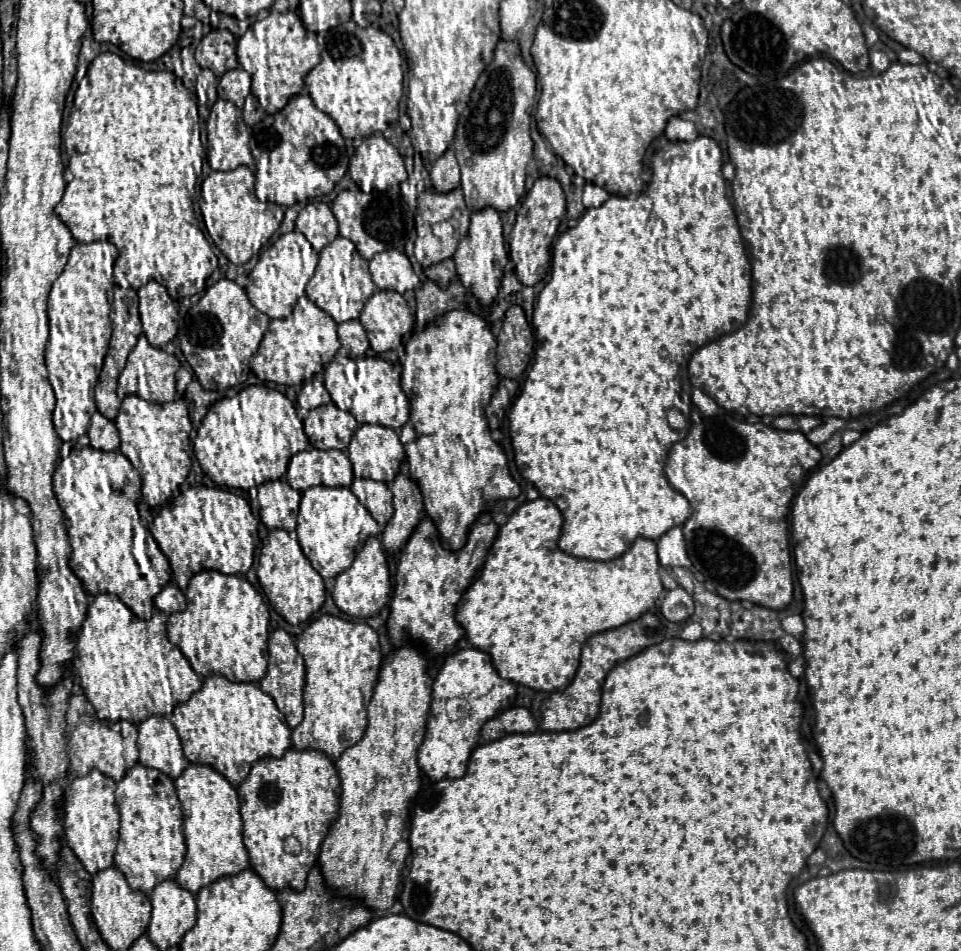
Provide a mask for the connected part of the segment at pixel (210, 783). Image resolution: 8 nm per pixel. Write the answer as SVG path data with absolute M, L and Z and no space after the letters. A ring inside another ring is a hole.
M191 764L189 768L185 768L183 774L175 780L175 788L185 816L183 834L187 844L185 862L179 868L175 882L191 894L197 894L199 890L211 886L217 878L235 876L247 870L249 856L241 836L243 826L237 790L219 772L199 764Z

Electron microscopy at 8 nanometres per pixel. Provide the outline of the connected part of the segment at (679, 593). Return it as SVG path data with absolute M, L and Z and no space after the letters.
M677 586L663 596L661 614L665 620L681 624L693 616L693 598L681 586Z

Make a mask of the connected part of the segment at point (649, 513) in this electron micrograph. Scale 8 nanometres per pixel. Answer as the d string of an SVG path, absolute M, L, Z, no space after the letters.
M699 136L697 140L693 142L667 142L661 150L655 152L653 160L651 160L651 170L653 170L653 178L647 186L647 190L635 198L635 200L629 200L629 198L623 198L623 196L609 196L599 208L589 208L585 212L585 216L579 220L579 224L575 228L571 228L569 232L565 232L557 238L555 246L553 246L553 268L551 268L551 282L541 290L539 298L537 298L537 304L535 304L535 312L533 312L533 326L535 326L535 334L537 334L537 350L535 350L535 364L531 368L531 372L527 374L527 380L525 380L525 386L521 390L521 394L517 396L517 400L513 402L511 406L511 412L509 412L509 424L511 424L511 440L513 440L513 452L515 452L515 464L519 468L519 474L533 482L535 488L541 492L541 496L549 498L563 514L565 518L565 524L563 524L563 534L559 538L559 548L571 556L577 556L577 558L589 558L589 560L613 560L613 558L619 558L639 536L643 538L651 538L651 540L657 540L661 534L665 534L669 528L673 526L681 526L689 516L691 516L691 506L687 502L685 496L681 496L675 488L671 488L671 484L667 482L667 476L665 476L665 458L667 458L667 452L669 448L675 444L675 442L681 442L687 432L685 430L673 430L667 422L667 412L671 408L677 408L685 418L689 418L689 410L691 410L691 382L687 378L687 364L689 364L689 358L693 356L693 352L697 352L697 348L709 344L711 340L717 340L729 332L735 332L739 330L747 316L749 316L749 306L751 306L751 264L749 264L749 258L747 258L747 252L745 252L745 244L743 244L743 238L741 238L741 232L739 232L739 224L737 224L737 216L735 216L735 210L727 198L727 182L723 178L723 172L721 172L721 164L723 164L723 156L721 156L721 148L719 144L709 138L709 136Z

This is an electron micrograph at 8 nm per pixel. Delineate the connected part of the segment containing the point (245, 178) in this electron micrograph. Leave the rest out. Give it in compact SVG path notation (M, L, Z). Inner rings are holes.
M247 166L229 172L211 172L201 186L201 212L209 236L215 246L233 264L245 264L255 256L283 222L279 204L259 202L255 196L255 176Z

